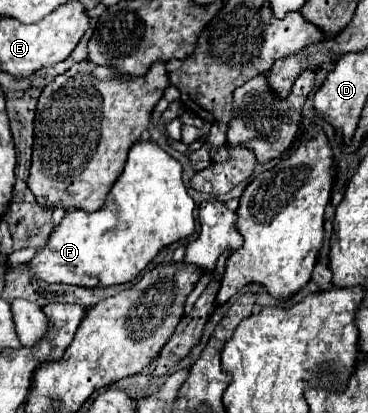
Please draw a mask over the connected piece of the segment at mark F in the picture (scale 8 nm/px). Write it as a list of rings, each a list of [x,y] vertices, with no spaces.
[[[136,141],[128,153],[128,161],[122,175],[106,197],[106,203],[92,213],[84,209],[68,209],[66,217],[54,227],[46,247],[20,269],[32,273],[34,277],[46,283],[68,283],[80,287],[106,287],[114,283],[132,281],[156,257],[162,247],[194,233],[194,201],[186,191],[182,171],[182,163],[168,155],[156,141]]]

